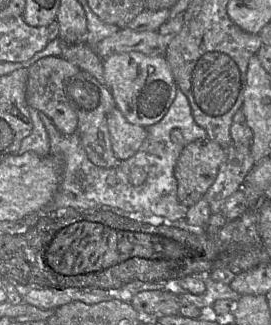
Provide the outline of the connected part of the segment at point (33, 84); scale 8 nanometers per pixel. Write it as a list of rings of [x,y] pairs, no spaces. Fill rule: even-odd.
[[[49,56],[42,58],[28,68],[26,84],[26,101],[30,107],[44,113],[52,120],[58,131],[64,135],[73,134],[76,131],[78,117],[70,107],[65,96],[65,86],[72,76],[80,69],[62,57]]]

